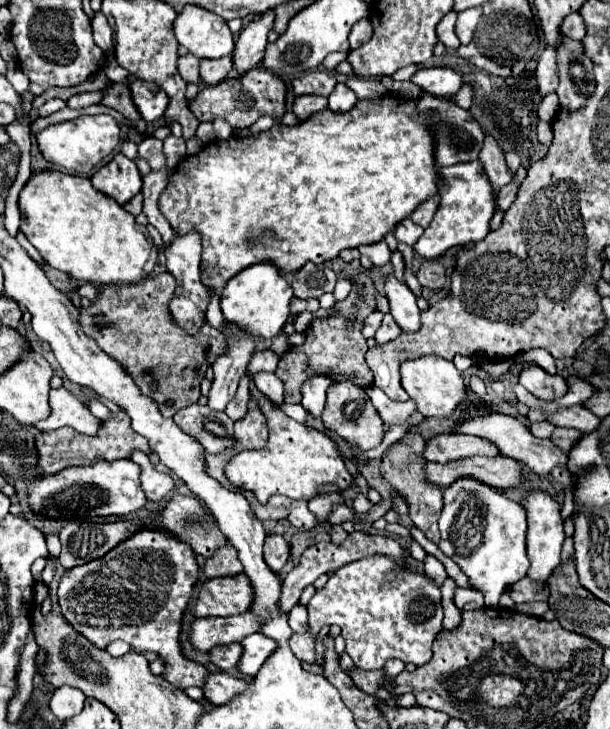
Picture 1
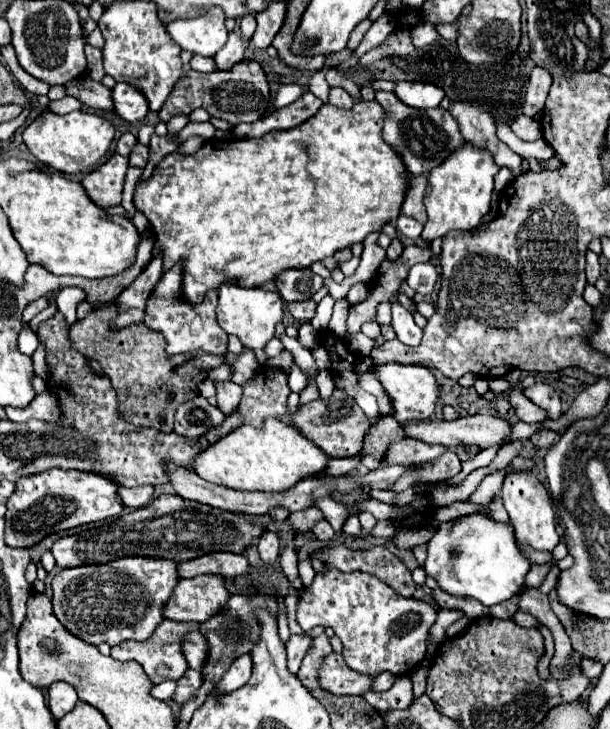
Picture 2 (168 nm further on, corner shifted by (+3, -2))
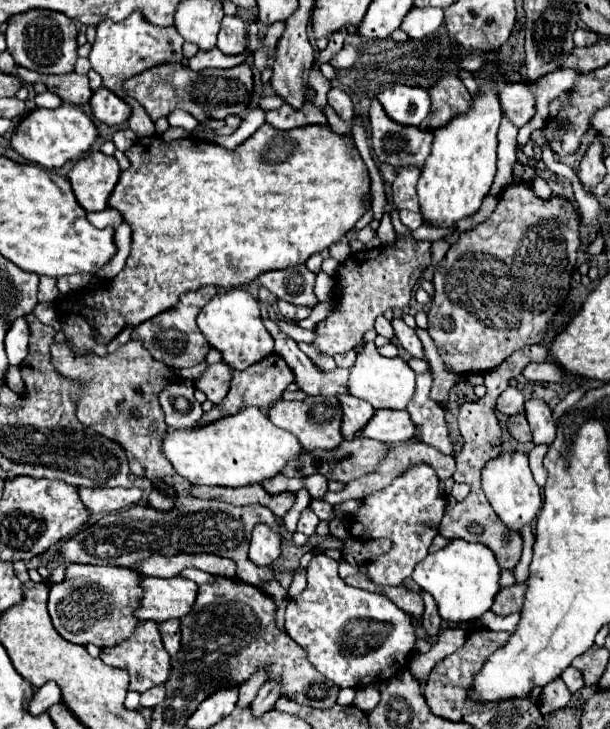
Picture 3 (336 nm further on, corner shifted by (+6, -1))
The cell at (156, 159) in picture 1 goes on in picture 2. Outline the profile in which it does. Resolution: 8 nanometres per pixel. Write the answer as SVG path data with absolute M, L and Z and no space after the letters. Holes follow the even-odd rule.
M209 121L203 123L189 122L177 133L177 139L179 139L180 142L184 142L191 136L200 136L207 140L214 137L215 132L215 127L213 127Z

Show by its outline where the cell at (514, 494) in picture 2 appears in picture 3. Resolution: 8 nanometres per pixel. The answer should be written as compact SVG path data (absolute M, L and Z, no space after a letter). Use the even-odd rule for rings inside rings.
M512 450L504 452L498 458L492 458L482 468L482 492L488 498L494 512L508 524L512 530L520 530L526 522L536 520L538 512L542 510L542 494L538 484L532 478L528 456L524 452Z

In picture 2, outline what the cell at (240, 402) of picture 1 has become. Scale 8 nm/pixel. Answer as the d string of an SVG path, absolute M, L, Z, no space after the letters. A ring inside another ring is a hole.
M225 381L225 383L217 383L217 407L225 413L231 415L237 411L241 395L243 395L243 387L233 383L233 381Z

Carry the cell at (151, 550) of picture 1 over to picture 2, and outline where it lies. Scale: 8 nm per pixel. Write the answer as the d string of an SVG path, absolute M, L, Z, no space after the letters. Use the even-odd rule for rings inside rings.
M131 555L131 557L115 559L115 561L103 563L103 565L83 565L83 567L73 567L73 569L61 569L55 573L53 583L51 583L53 611L67 631L71 631L75 637L79 637L91 645L109 643L113 647L123 639L147 641L153 635L153 631L157 629L157 625L163 621L163 607L179 583L177 567L179 567L179 563L173 559Z

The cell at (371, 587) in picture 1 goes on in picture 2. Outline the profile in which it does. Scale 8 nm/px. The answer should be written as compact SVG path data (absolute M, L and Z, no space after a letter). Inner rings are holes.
M327 567L327 573L317 573L311 587L305 587L297 607L297 623L301 629L315 625L331 627L343 641L343 657L351 669L367 675L381 671L411 673L425 659L425 639L431 625L437 621L437 611L421 599L395 595L391 587L375 575L353 571L341 573Z

